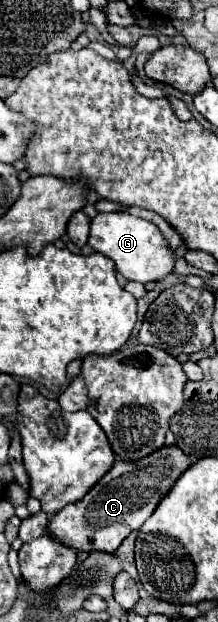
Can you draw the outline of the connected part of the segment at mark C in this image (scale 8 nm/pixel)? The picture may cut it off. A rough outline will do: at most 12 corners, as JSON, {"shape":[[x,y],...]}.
{"shape":[[177,446],[117,460],[47,532],[115,552],[195,462]]}

